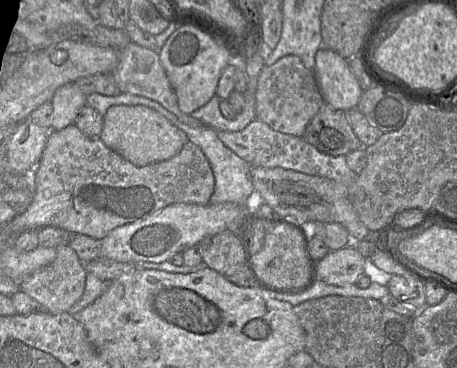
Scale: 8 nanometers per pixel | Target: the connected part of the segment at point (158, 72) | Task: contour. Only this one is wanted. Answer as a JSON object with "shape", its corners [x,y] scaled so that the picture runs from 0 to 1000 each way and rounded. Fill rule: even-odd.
{"shape":[[[287,114],[274,130],[258,136],[258,147],[260,171],[241,204],[247,209],[265,253],[302,258],[341,274],[411,340],[446,340],[435,326],[400,307],[392,296],[387,264],[344,141]]]}

